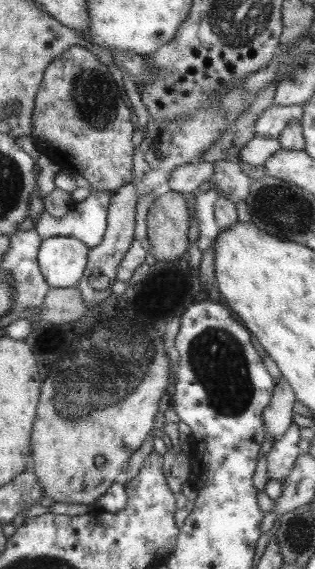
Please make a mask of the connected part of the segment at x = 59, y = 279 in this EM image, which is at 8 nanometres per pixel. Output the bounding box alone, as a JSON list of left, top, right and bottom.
[37,237,89,287]

